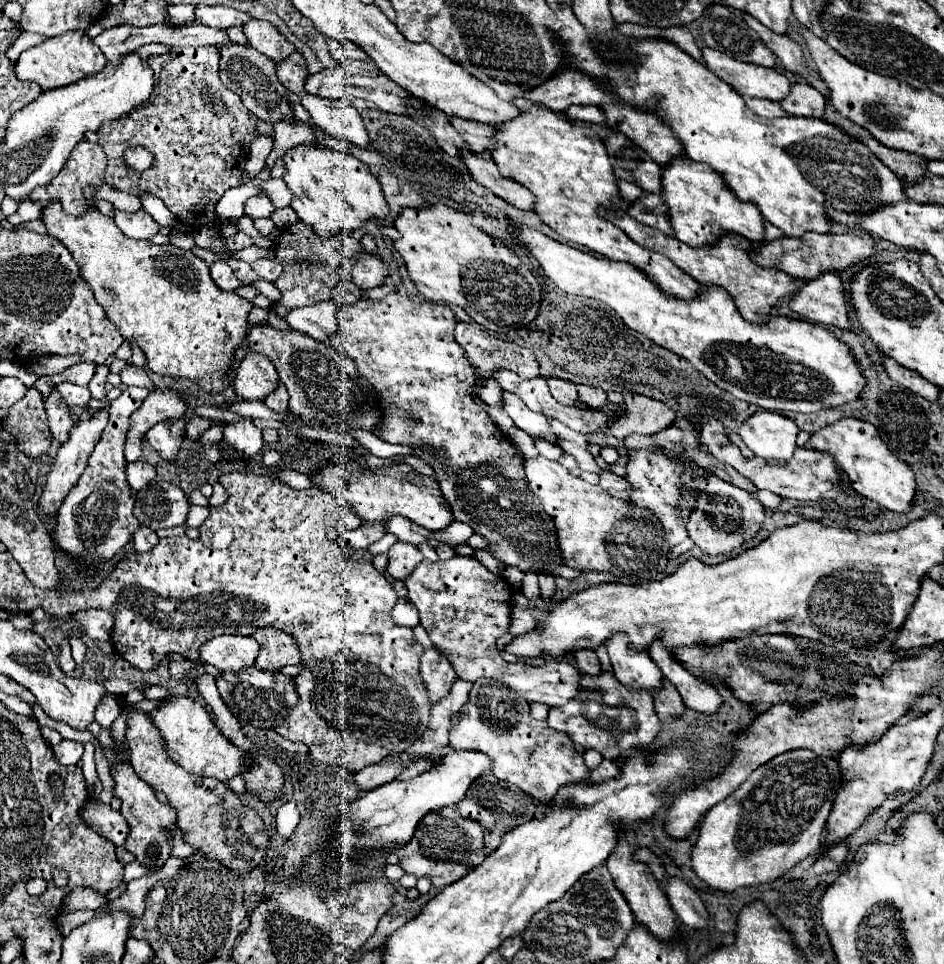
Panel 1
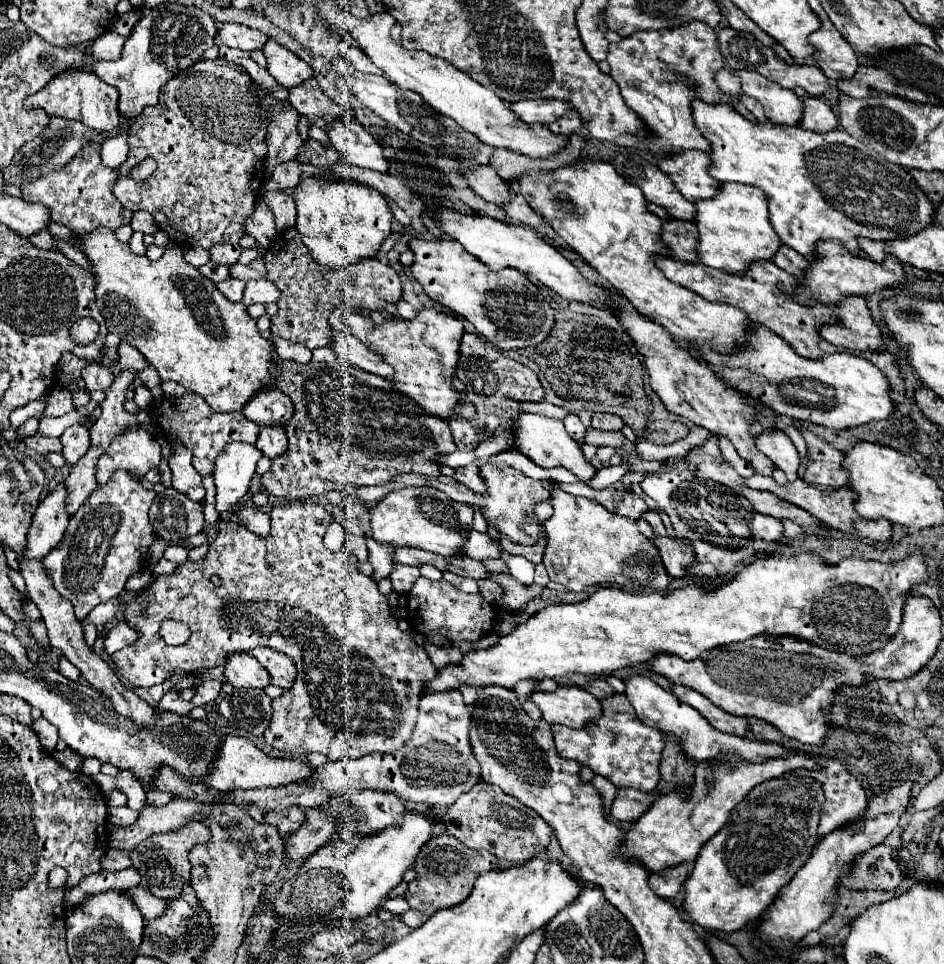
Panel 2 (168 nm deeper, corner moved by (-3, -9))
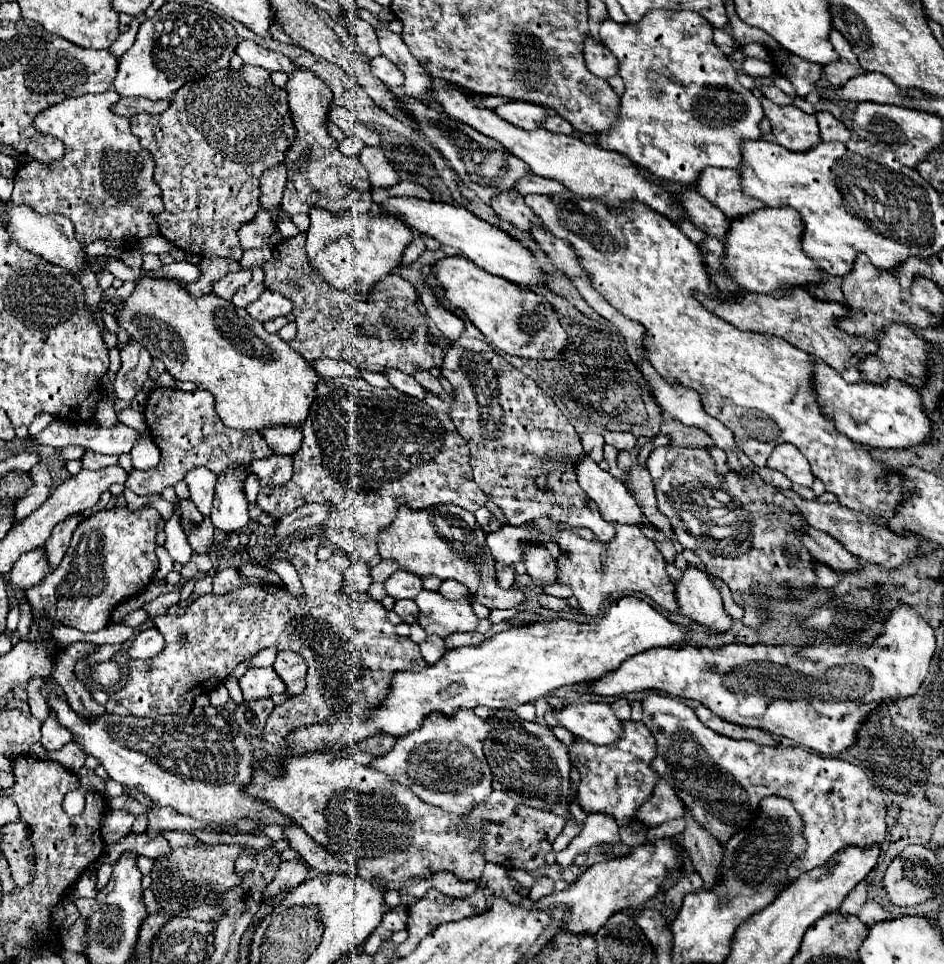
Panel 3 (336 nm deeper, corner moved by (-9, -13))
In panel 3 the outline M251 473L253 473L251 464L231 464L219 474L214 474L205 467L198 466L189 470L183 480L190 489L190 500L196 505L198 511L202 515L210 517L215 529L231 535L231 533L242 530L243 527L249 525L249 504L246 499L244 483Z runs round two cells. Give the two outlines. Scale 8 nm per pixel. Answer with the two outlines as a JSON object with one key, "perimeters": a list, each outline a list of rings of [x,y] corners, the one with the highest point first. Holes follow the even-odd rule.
{"perimeters":[[[[231,464],[217,474],[215,500],[209,515],[215,529],[231,535],[249,525],[249,504],[244,483],[251,473],[251,464]]],[[[198,466],[189,470],[183,480],[188,486],[190,500],[202,515],[208,517],[211,513],[213,500],[215,500],[215,486],[217,474]]]]}

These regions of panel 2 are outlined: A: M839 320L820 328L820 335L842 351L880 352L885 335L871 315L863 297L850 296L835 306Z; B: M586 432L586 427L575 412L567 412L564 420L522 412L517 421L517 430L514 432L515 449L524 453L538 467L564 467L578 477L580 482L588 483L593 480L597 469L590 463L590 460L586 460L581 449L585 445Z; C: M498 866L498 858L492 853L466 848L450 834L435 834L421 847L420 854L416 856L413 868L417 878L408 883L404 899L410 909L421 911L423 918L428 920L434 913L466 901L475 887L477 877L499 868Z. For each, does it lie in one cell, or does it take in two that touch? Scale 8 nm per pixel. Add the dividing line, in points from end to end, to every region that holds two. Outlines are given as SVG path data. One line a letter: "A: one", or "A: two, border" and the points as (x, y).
A: one
B: two, border (563, 420), (567, 434), (580, 448)
C: one

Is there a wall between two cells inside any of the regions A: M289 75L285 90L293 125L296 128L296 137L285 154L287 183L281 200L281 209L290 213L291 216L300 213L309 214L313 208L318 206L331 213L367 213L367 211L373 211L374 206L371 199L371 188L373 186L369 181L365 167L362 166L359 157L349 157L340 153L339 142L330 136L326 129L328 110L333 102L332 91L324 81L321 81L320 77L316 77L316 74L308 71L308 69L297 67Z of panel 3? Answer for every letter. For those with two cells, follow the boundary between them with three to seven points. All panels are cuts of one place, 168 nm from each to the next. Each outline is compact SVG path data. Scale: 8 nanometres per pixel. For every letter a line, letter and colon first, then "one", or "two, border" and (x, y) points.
A: one

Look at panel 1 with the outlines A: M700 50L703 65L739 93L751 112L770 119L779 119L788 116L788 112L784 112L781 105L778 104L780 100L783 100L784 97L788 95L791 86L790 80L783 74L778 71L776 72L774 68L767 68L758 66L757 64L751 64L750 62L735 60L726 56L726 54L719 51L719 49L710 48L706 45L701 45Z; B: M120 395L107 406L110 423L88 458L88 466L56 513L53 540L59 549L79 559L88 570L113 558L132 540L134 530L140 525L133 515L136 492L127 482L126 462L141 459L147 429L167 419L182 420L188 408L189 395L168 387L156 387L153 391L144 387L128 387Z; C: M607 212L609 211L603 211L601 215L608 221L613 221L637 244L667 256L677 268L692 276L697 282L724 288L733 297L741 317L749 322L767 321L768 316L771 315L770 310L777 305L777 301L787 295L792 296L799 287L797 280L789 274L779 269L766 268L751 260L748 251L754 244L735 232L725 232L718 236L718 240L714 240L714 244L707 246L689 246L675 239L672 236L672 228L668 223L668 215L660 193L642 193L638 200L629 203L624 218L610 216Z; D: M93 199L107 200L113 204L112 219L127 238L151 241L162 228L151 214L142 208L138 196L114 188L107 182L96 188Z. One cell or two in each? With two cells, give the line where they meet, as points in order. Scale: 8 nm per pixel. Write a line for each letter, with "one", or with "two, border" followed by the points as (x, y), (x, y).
A: two, border (745, 100), (747, 98), (759, 97), (774, 99), (778, 102)
B: two, border (150, 391), (129, 418), (129, 427), (123, 450), (126, 461)
C: two, border (626, 214), (649, 225), (671, 235)
D: two, border (141, 206), (139, 209), (132, 211), (114, 208)

